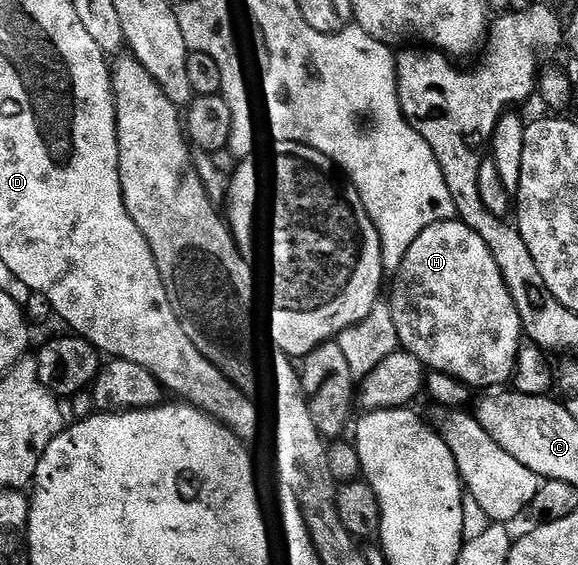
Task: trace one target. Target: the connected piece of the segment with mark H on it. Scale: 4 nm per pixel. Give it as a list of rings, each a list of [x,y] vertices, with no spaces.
[[[445,221],[426,228],[402,260],[400,295],[408,299],[408,316],[402,323],[416,342],[414,352],[425,368],[450,374],[468,387],[500,389],[513,382],[522,340],[524,322],[503,269],[486,240],[459,221]]]

